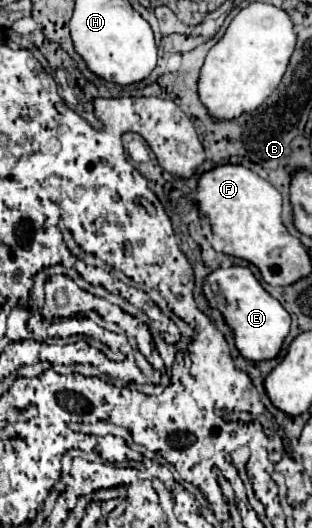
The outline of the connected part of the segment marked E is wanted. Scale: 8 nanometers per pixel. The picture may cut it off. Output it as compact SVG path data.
M230 266L210 272L204 278L202 294L210 308L220 310L226 324L230 324L234 332L234 346L246 360L260 362L278 356L282 342L290 330L290 314L262 288L262 284L246 266Z

